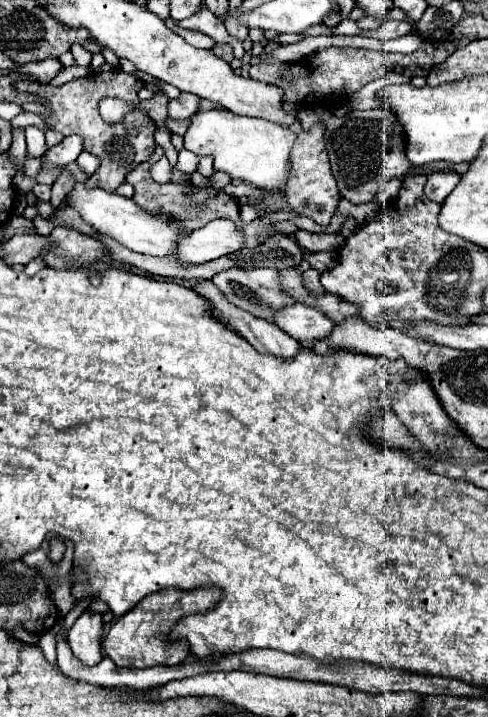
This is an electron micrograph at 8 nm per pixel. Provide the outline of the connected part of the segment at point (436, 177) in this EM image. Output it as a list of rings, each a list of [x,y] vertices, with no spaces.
[[[440,170],[440,172],[432,172],[428,174],[428,182],[426,182],[426,196],[434,202],[444,202],[446,196],[454,190],[454,186],[460,182],[460,174],[454,170]]]

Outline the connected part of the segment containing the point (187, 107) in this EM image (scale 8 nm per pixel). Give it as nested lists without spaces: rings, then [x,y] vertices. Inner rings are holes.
[[[180,92],[178,98],[170,100],[168,104],[168,116],[180,120],[180,118],[190,118],[194,112],[200,108],[200,98],[190,92]]]

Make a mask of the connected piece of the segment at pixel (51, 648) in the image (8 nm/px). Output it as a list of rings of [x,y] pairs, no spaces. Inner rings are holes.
[[[52,630],[46,632],[46,634],[40,638],[38,646],[44,650],[46,660],[52,662],[52,664],[56,664],[56,640],[54,640],[54,632],[52,632]]]

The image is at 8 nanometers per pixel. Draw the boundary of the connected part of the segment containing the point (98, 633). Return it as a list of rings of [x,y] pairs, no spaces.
[[[84,612],[68,632],[68,642],[78,660],[88,666],[98,664],[104,658],[102,652],[104,622],[98,612]]]

